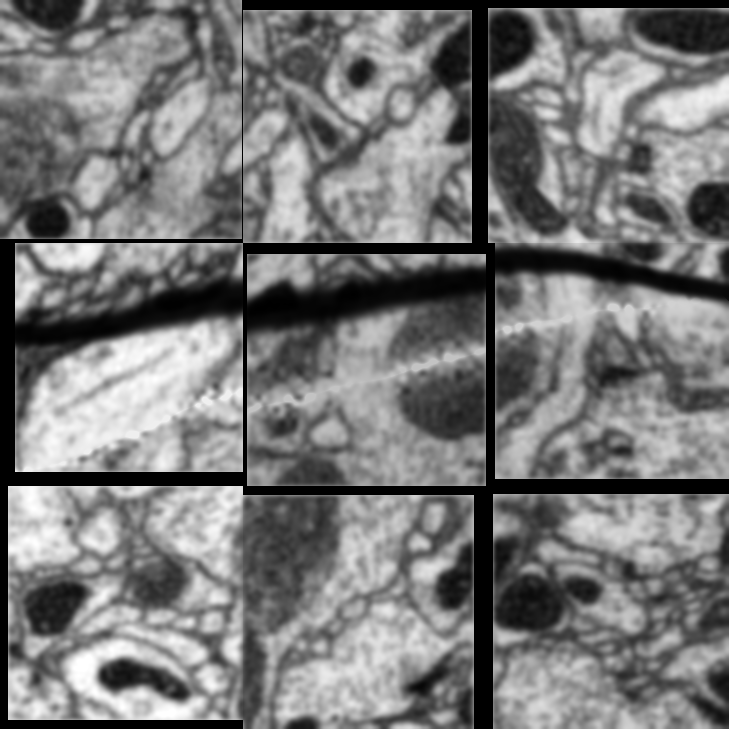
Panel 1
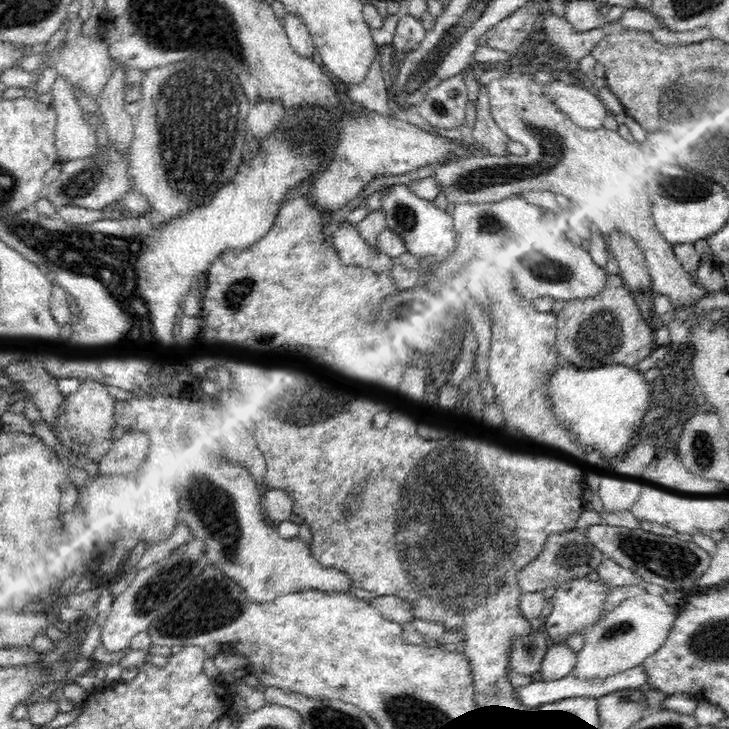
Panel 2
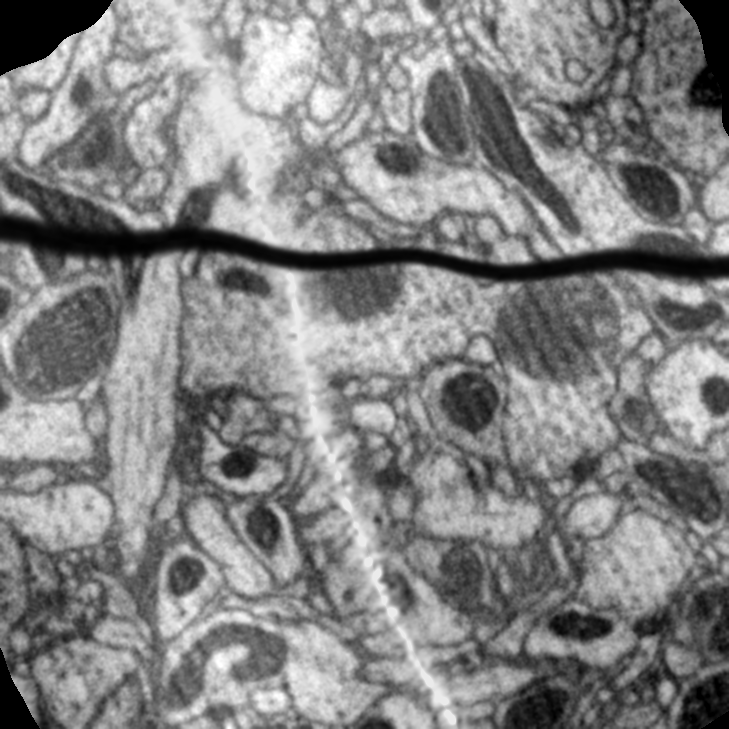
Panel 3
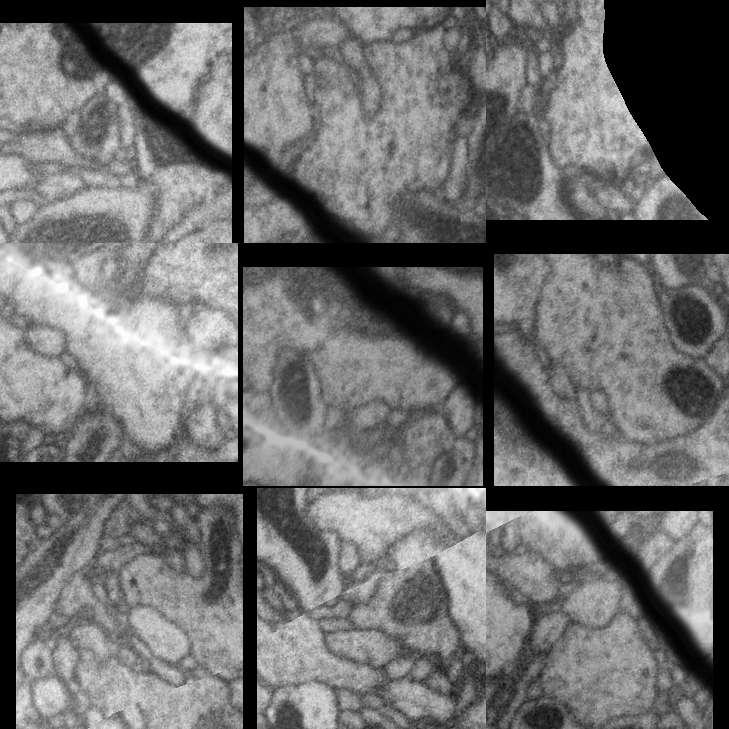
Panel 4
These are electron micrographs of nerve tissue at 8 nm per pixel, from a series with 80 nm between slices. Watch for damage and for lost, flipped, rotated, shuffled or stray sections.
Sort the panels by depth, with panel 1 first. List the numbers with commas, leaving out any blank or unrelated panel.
1, 4, 2, 3

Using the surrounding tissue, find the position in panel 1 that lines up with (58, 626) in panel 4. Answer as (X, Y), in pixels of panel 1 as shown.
(196, 4)

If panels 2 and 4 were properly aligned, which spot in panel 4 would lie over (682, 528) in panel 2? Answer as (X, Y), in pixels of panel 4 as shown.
(642, 655)

